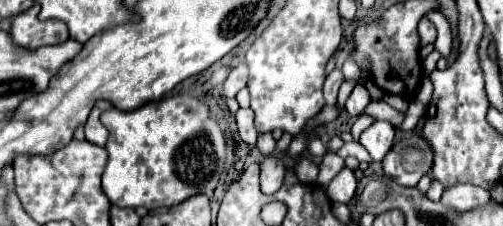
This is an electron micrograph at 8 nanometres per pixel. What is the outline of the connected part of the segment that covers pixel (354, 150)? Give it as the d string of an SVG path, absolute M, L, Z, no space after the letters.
M347 142L345 143L336 154L343 159L346 159L348 156L357 157L359 161L367 161L369 165L373 163L373 159L369 159L367 157L367 153L363 151L363 147L361 147L361 143L359 142Z

